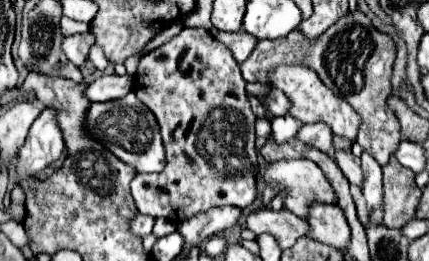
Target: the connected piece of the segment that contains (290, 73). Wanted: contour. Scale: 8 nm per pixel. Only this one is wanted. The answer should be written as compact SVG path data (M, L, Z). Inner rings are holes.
M278 65L276 69L272 69L268 73L268 79L270 79L270 85L284 91L284 95L290 99L290 111L288 115L292 115L294 119L302 121L302 123L316 123L316 121L322 121L326 123L336 135L342 135L342 137L348 137L350 141L356 139L356 133L358 133L358 127L360 127L360 117L358 113L344 101L340 99L338 95L334 95L318 77L316 73L306 67L306 65Z

